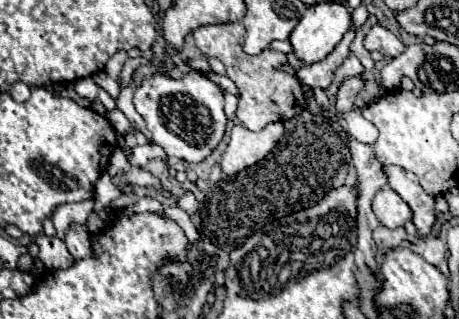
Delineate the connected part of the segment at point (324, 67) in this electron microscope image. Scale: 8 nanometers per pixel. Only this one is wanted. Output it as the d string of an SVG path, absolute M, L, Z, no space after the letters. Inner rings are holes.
M348 30L344 34L344 38L338 42L338 46L332 50L332 54L328 54L328 58L324 58L324 62L314 62L312 66L302 66L298 70L298 80L304 82L310 88L328 88L328 84L332 82L334 70L344 62L344 58L350 54L348 46L354 40L354 30Z

